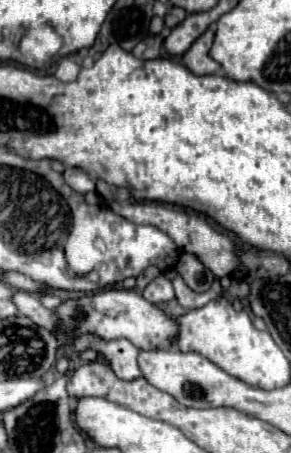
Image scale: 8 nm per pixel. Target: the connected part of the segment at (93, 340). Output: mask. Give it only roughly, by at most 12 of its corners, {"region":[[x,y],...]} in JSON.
{"region":[[86,334],[72,352],[100,352],[122,380],[142,374],[140,348],[128,340],[104,342]]}

